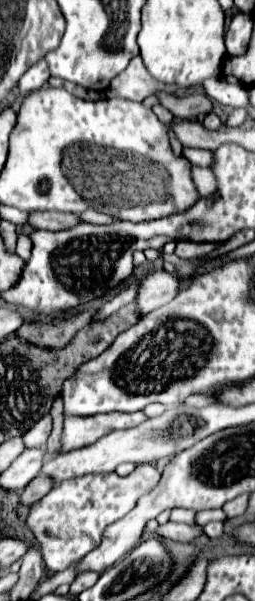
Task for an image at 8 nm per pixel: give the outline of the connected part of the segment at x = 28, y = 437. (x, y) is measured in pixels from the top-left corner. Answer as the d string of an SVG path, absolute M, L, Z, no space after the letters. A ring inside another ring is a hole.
M43 416L39 422L35 422L35 426L31 426L31 430L27 430L23 434L23 446L25 448L39 448L45 446L47 438L51 434L51 416Z

